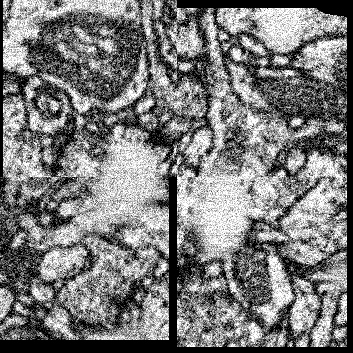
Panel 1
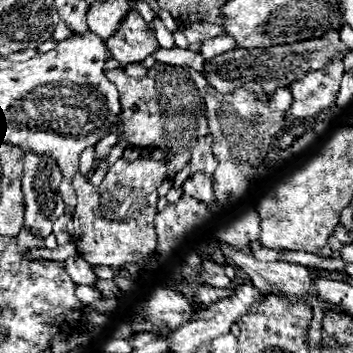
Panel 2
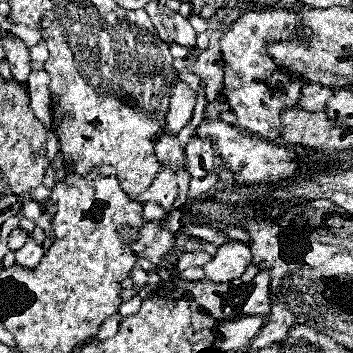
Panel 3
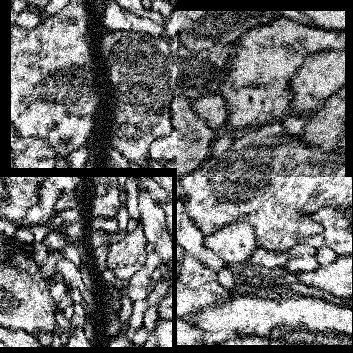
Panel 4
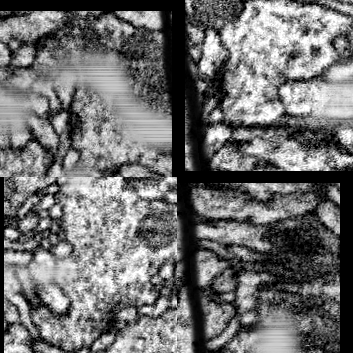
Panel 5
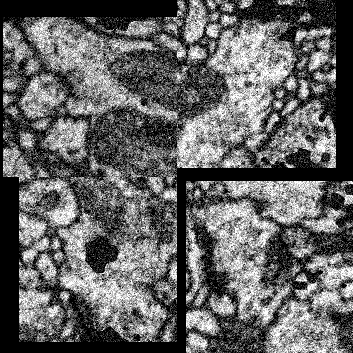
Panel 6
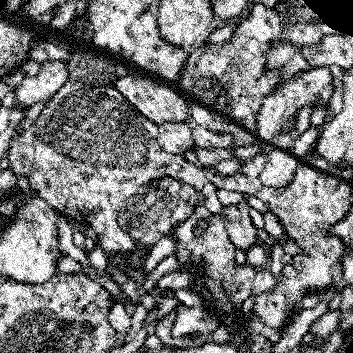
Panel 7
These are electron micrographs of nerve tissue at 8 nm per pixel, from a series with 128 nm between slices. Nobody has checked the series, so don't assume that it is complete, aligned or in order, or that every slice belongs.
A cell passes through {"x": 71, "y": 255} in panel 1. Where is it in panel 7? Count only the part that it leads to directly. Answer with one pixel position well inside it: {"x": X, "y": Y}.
{"x": 283, "y": 162}

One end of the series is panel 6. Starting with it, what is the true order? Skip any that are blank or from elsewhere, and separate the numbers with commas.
6, 3, 5, 7, 4, 2, 1

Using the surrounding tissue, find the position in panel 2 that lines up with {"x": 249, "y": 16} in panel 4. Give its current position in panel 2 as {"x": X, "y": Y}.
{"x": 293, "y": 23}

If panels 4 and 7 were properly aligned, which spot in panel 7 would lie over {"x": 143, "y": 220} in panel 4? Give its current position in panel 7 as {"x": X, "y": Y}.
{"x": 215, "y": 190}

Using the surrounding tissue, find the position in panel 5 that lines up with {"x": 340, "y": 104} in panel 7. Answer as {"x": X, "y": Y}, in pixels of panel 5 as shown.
{"x": 308, "y": 275}

